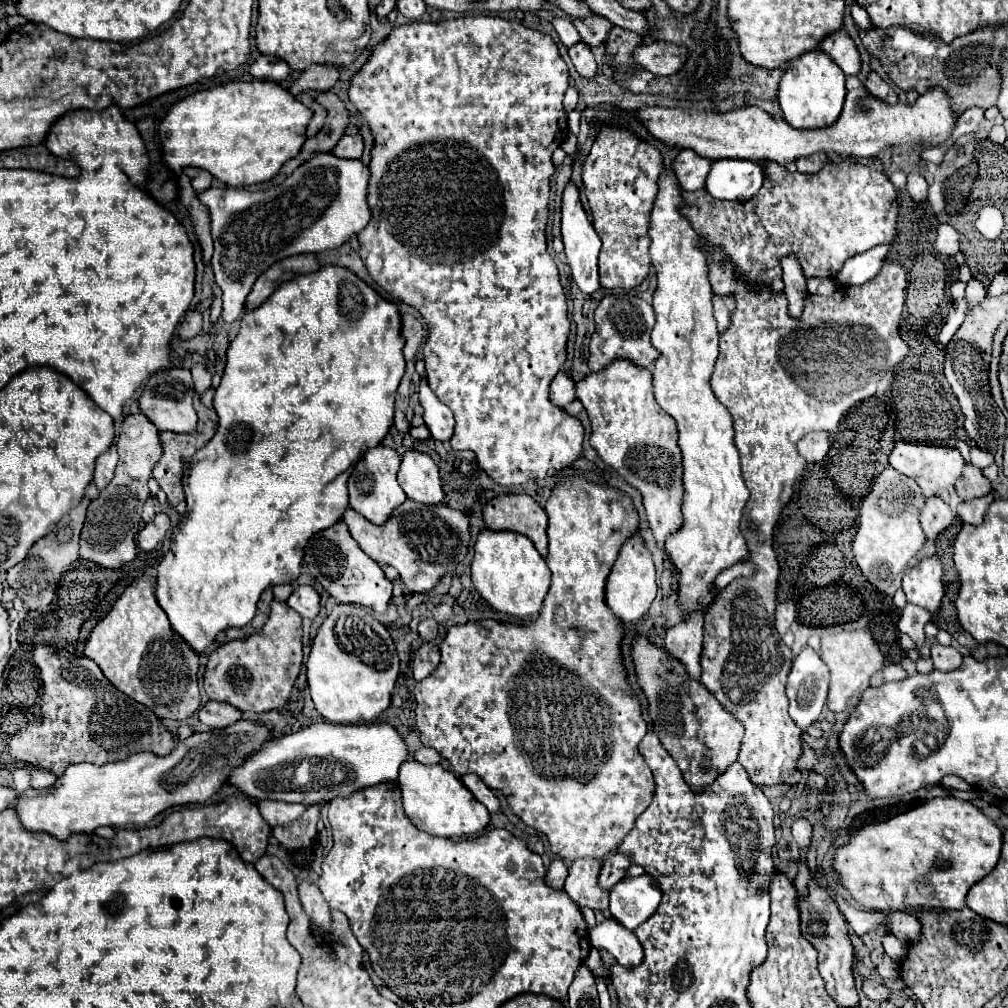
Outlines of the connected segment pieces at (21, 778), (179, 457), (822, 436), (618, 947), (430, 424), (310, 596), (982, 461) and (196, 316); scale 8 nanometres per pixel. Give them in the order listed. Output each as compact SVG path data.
M19 768L13 772L13 784L15 784L17 792L27 790L29 782L31 782L31 770L29 768Z
M195 392L193 396L193 406L197 410L197 416L199 416L199 422L197 422L197 428L193 432L187 432L187 434L173 434L173 432L161 432L161 448L163 448L163 454L159 458L159 462L153 466L153 478L157 480L157 484L165 490L167 494L167 502L169 506L177 506L179 502L185 500L185 494L183 494L183 488L181 488L181 476L183 476L183 470L185 470L185 464L191 460L191 456L203 448L211 438L213 438L213 432L215 432L215 424L217 424L217 414L215 410L211 408L205 408L199 400L199 394Z
M827 432L807 434L797 442L797 450L807 462L819 462L825 458L829 450L829 434Z
M613 918L591 928L589 938L595 948L605 948L623 968L635 968L643 962L643 948L635 934L621 928Z
M427 380L421 382L419 402L421 402L423 410L425 410L423 412L423 420L425 420L425 426L429 428L431 436L435 440L441 440L441 442L449 440L453 436L453 426L455 426L453 412L443 402L439 402L439 398L429 388Z
M299 586L293 590L291 598L287 600L287 604L299 612L303 618L311 618L315 620L317 614L321 612L321 604L319 604L319 594L313 586Z
M973 446L973 448L971 448L971 462L973 462L977 468L987 468L987 466L993 464L993 454L989 454L989 452Z
M187 312L183 322L179 324L175 336L181 340L191 340L193 336L197 336L201 332L201 324L203 324L203 320L201 320L199 312Z

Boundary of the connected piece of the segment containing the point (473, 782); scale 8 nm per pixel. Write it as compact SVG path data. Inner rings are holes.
M463 774L461 782L471 790L471 794L487 806L489 812L497 812L499 810L499 800L495 798L495 794L491 794L491 790L487 788L487 784L477 776L477 774Z

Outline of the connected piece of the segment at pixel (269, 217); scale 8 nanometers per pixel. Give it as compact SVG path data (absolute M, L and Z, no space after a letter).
M321 154L313 160L301 164L291 176L287 176L279 186L273 186L265 192L247 192L243 188L207 188L197 198L207 206L211 218L211 236L213 236L213 272L215 282L223 290L223 320L233 322L241 316L245 308L245 298L251 292L255 280L277 260L295 254L307 252L323 252L337 248L349 240L349 236L359 234L369 218L367 206L367 184L369 184L369 168L361 164L361 160L345 160L335 158L333 154Z

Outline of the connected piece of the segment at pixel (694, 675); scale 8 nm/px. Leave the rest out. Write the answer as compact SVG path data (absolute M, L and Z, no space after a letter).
M703 616L689 620L689 624L677 624L665 632L663 650L685 666L685 672L691 680L701 678L701 642L703 642Z

